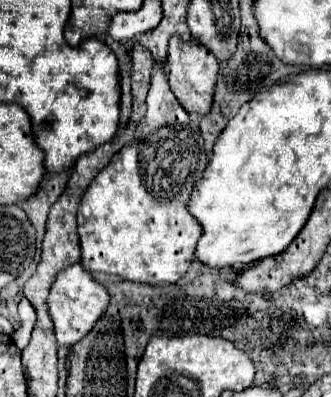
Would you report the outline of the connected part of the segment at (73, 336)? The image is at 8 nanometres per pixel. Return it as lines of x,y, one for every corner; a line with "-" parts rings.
81,264
69,266
67,270
59,272
59,276
57,276
57,280
49,292
49,298
47,298
49,314
51,314
51,320
55,326
57,344
59,346
73,346
81,338
85,338
85,334
91,332
93,324
105,312
107,304
109,304
107,290
99,282
95,282
93,276
81,268

